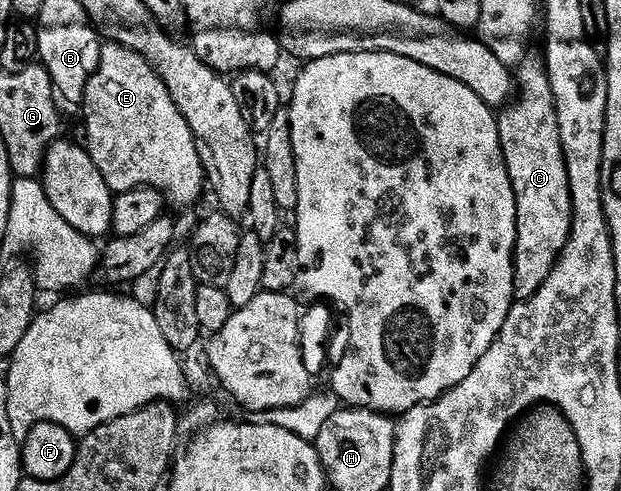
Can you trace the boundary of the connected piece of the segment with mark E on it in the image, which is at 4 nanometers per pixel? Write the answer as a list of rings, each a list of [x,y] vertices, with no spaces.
[[[107,41],[99,56],[98,67],[86,85],[80,109],[86,117],[85,148],[115,195],[134,190],[137,186],[150,186],[161,192],[169,205],[171,202],[174,206],[190,206],[201,196],[202,190],[204,194],[206,173],[196,152],[192,128],[188,128],[188,120],[180,116],[180,108],[176,108],[164,80],[160,80],[158,73],[139,54],[124,48],[119,42]]]

